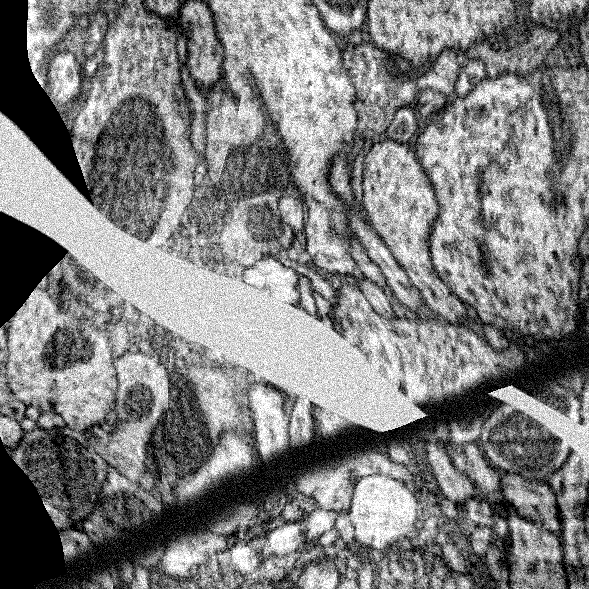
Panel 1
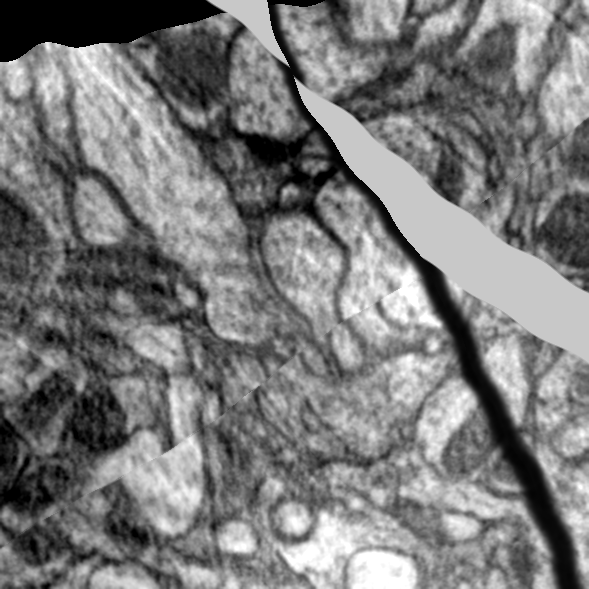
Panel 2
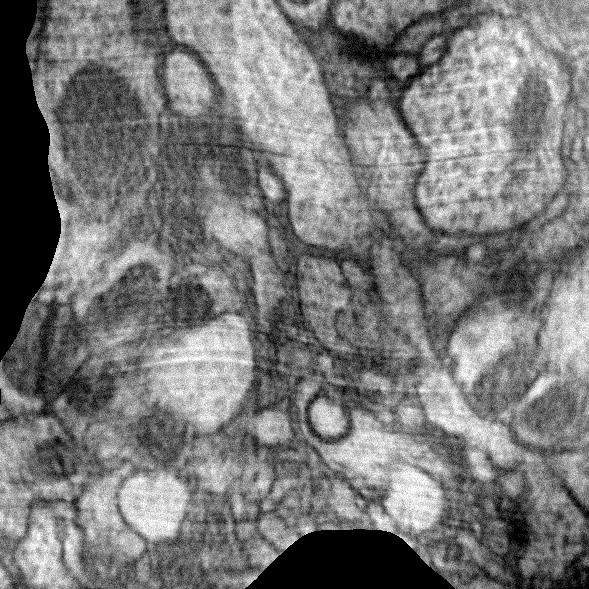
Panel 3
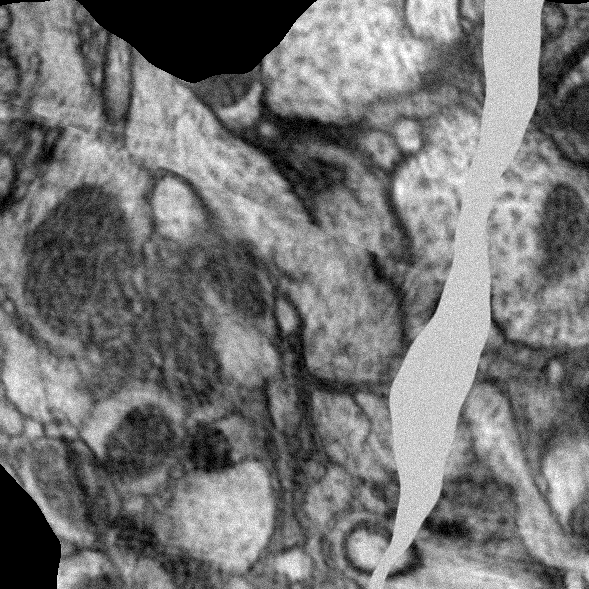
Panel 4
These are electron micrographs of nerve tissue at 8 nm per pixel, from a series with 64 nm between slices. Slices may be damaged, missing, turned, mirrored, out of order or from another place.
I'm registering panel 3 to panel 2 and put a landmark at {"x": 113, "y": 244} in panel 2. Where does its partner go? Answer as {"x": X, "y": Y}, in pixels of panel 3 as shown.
{"x": 200, "y": 115}

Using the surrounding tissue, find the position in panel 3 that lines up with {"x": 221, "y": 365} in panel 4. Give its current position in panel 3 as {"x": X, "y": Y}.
{"x": 205, "y": 229}

